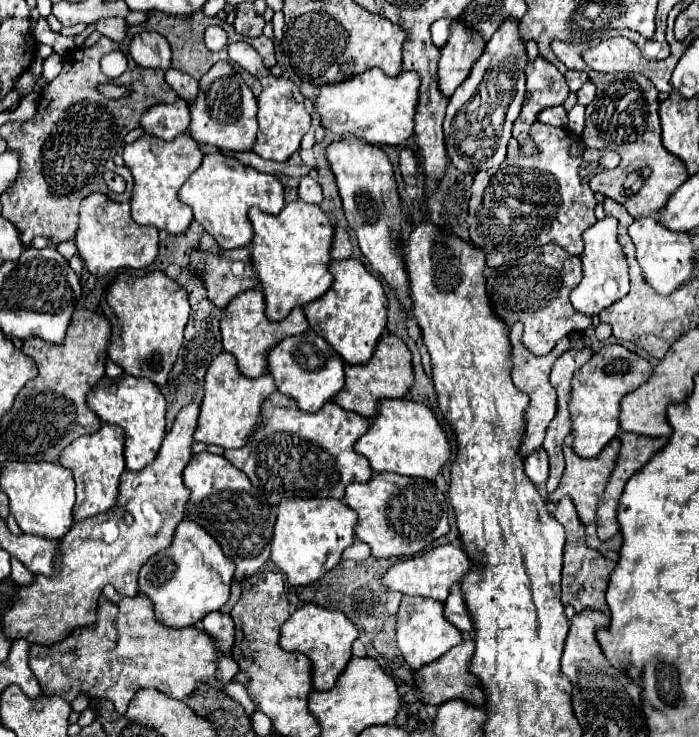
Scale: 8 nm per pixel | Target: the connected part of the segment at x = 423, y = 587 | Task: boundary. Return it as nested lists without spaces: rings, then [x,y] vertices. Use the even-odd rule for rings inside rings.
[[[440,545],[440,547],[422,551],[414,557],[394,563],[382,575],[380,581],[382,581],[382,587],[386,587],[390,591],[400,591],[404,595],[420,595],[420,597],[432,597],[436,601],[446,601],[450,587],[454,583],[460,583],[460,579],[468,573],[468,569],[470,569],[470,559],[462,547]]]

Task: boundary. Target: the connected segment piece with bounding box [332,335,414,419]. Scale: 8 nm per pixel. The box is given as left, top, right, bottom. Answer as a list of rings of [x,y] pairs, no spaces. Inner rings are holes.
[[[386,335],[382,337],[382,341],[376,343],[376,349],[372,353],[370,363],[362,363],[362,365],[346,365],[344,367],[344,375],[346,375],[346,383],[344,389],[332,397],[332,401],[348,411],[354,411],[366,419],[372,419],[376,415],[378,409],[378,401],[384,397],[404,397],[404,393],[408,393],[412,381],[414,381],[414,373],[412,373],[412,363],[410,363],[410,351],[408,347],[396,337],[396,335]]]

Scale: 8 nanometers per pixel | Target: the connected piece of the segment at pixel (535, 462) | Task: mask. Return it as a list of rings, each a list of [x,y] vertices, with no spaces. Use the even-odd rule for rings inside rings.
[[[542,447],[526,457],[524,467],[526,467],[526,475],[530,477],[530,481],[536,487],[546,483],[546,479],[548,479],[548,455],[546,455],[546,451]]]

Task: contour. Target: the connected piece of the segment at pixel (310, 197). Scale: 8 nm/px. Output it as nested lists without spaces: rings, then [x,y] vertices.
[[[302,177],[298,185],[298,197],[306,203],[320,203],[322,201],[322,189],[312,177]]]

